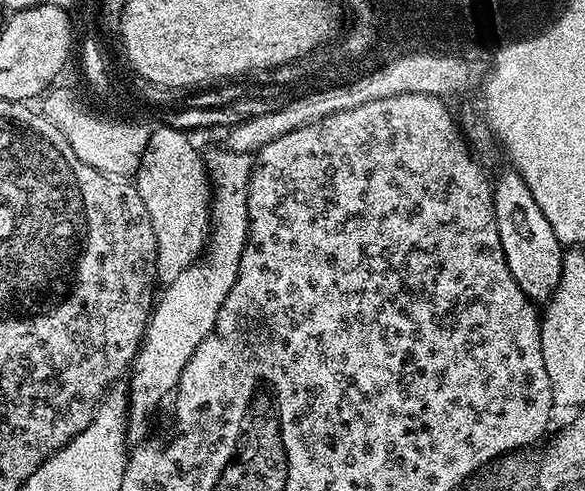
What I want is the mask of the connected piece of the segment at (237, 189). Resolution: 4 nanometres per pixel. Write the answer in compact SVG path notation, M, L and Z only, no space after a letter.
M222 151L223 153L215 153L209 157L209 184L213 190L211 195L211 221L213 224L209 229L209 240L205 246L205 252L200 256L199 260L194 261L185 271L181 271L181 275L177 275L177 279L173 279L162 290L163 298L156 300L153 305L151 320L147 323L147 332L143 335L143 343L139 346L139 352L135 355L135 360L129 370L129 378L131 377L131 389L126 390L127 394L127 440L131 443L139 443L148 436L147 424L151 421L151 416L155 413L155 408L162 403L163 400L168 400L169 394L174 390L175 385L179 381L181 371L185 367L185 363L189 363L189 359L193 355L193 351L197 346L205 340L215 329L217 323L217 315L221 311L221 303L225 303L225 295L229 295L229 291L233 287L233 283L237 279L237 271L239 270L239 260L243 254L243 249L247 246L247 228L249 227L249 207L247 206L247 188L249 187L249 179L251 178L252 162L248 160L244 154L232 153L230 151Z

